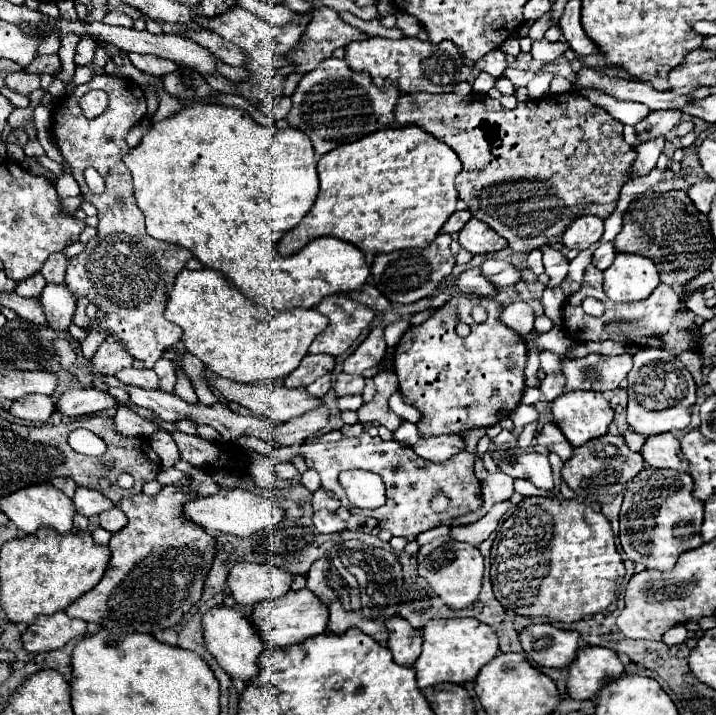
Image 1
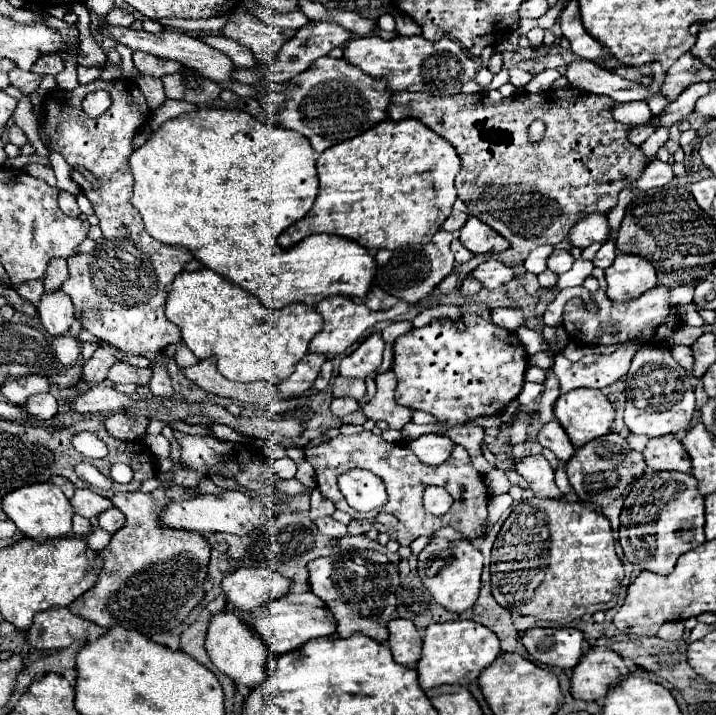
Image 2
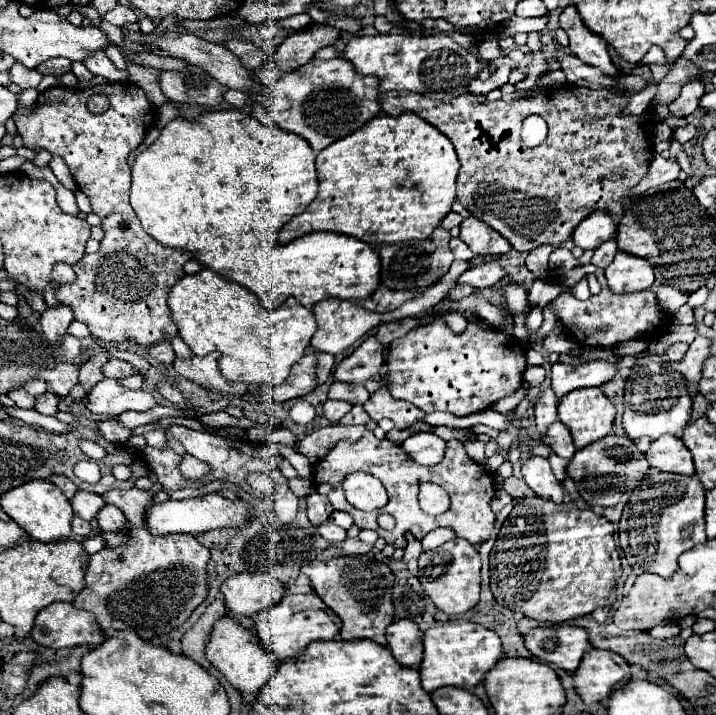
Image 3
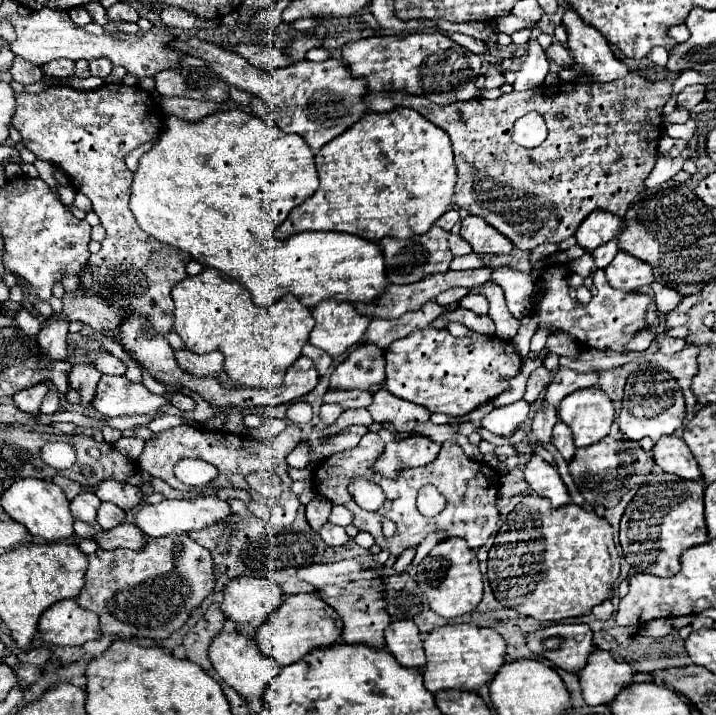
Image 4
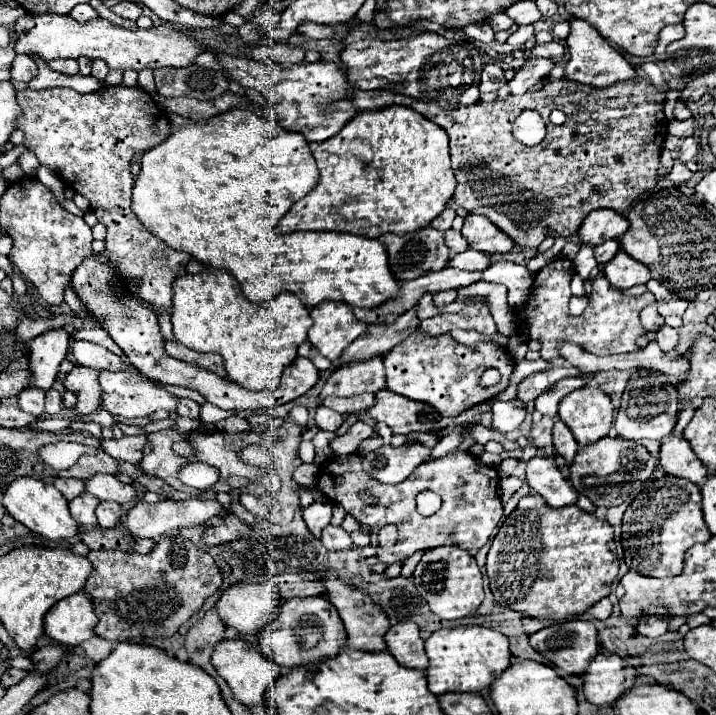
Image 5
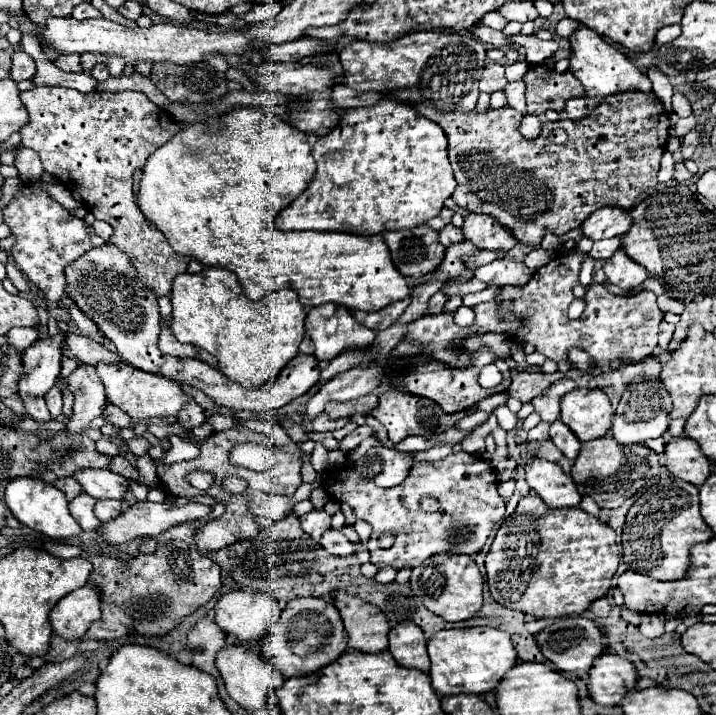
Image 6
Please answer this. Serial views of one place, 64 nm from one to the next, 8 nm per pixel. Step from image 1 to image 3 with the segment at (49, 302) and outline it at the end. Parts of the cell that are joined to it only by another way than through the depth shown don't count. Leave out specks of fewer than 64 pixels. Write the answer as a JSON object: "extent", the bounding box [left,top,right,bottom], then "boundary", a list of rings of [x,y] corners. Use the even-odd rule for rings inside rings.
{"extent":[40,302,74,344],"boundary":[[[58,302],[56,306],[46,306],[46,310],[40,314],[42,332],[54,344],[66,334],[66,328],[70,326],[72,320],[74,320],[74,316],[72,316],[70,306],[66,306],[62,302]]]}

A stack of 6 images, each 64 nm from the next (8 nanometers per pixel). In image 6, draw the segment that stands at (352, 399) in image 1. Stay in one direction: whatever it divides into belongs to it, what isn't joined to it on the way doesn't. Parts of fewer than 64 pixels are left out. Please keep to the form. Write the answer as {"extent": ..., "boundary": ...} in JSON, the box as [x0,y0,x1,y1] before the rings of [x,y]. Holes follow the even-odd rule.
{"extent":[312,412,348,432],"boundary":[[[326,412],[320,414],[320,418],[314,418],[312,420],[312,428],[314,432],[334,432],[334,430],[340,430],[348,424],[346,418],[338,418],[338,420],[332,420],[326,416]]]}

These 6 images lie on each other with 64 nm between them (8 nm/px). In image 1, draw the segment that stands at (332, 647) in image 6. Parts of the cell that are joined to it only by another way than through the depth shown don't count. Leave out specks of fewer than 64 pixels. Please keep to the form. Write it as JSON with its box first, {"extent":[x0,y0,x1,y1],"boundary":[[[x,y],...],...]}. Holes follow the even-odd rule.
{"extent":[252,588,328,648],"boundary":[[[306,588],[296,590],[296,592],[290,590],[282,598],[258,602],[252,612],[252,624],[260,630],[262,638],[268,644],[288,648],[292,644],[300,644],[302,640],[306,640],[310,636],[318,636],[318,634],[326,632],[328,606],[324,602],[320,602],[318,598],[314,598],[314,594],[310,594],[310,590],[306,590]]]}

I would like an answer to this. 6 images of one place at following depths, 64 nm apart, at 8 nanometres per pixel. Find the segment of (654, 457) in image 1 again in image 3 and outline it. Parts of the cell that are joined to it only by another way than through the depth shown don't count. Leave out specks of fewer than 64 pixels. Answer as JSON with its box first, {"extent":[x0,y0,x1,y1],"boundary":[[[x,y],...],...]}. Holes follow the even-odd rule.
{"extent":[646,434,694,476],"boundary":[[[672,434],[654,440],[646,452],[646,458],[652,468],[658,468],[662,472],[694,476],[694,462],[690,450],[682,444],[680,438]]]}

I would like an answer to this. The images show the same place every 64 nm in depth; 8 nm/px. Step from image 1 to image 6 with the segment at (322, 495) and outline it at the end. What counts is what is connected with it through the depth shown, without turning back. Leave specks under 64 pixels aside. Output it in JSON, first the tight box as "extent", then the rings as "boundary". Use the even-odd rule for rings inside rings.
{"extent":[300,510,330,542],"boundary":[[[312,510],[312,512],[304,514],[300,518],[300,522],[302,522],[304,532],[310,534],[312,540],[318,542],[322,538],[322,534],[330,528],[330,514],[324,512],[324,510]]]}

